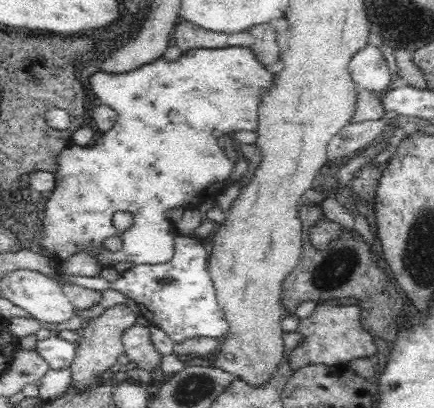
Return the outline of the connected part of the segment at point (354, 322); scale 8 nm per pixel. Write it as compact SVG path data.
M326 302L318 304L314 309L314 312L305 319L301 319L297 332L302 335L303 341L300 346L297 346L294 350L286 352L286 363L294 371L301 369L302 367L311 365L342 365L351 363L358 357L369 357L376 352L376 343L374 343L374 336L369 331L366 331L362 327L359 317L359 308L354 305L328 305Z

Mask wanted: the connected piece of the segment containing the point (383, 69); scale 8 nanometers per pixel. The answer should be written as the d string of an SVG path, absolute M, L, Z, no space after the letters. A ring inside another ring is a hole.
M368 44L351 58L349 62L351 79L359 92L376 91L382 93L393 84L392 72L378 44Z

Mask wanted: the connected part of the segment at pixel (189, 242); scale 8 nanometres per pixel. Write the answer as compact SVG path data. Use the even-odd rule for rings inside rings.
M177 234L175 238L174 248L173 257L169 261L134 265L113 283L100 276L88 278L59 274L56 279L60 285L64 282L73 282L96 292L113 288L125 294L129 300L138 305L140 316L158 328L162 328L176 345L194 337L222 340L228 334L229 322L221 306L216 304L216 298L196 298L198 288L200 288L200 294L202 294L202 288L208 288L208 292L212 292L210 290L211 276L208 276L207 270L209 255L206 253L206 248L197 239L180 234Z

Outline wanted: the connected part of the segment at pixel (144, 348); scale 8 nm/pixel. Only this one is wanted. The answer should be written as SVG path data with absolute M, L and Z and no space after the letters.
M136 323L123 332L121 339L129 362L138 364L142 370L159 369L162 356L154 349L150 341L148 327Z

